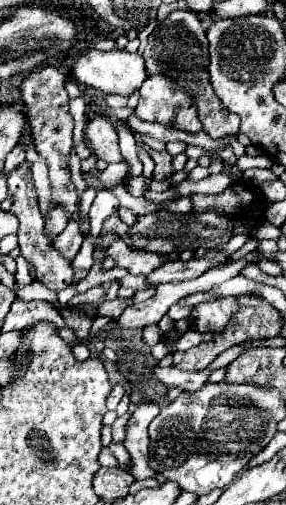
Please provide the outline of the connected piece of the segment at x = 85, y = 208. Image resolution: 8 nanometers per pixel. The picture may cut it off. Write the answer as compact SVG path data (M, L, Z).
M88 187L86 191L83 193L80 202L80 211L81 211L81 219L85 219L88 217L90 207L96 197L96 190L93 187Z

